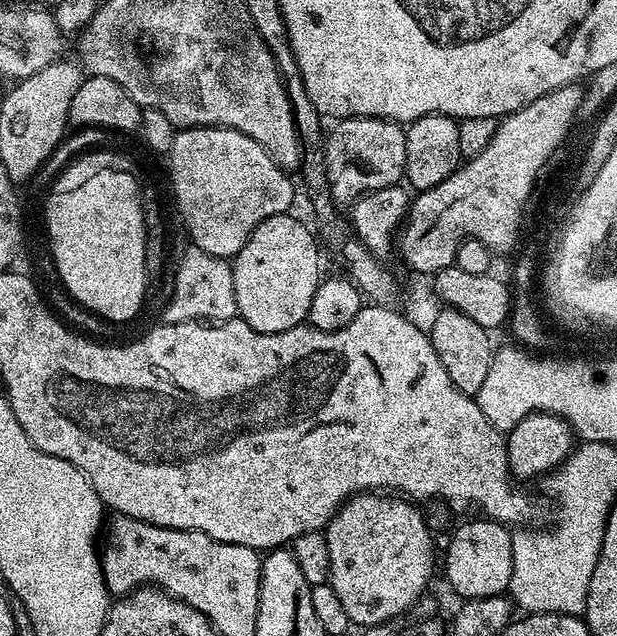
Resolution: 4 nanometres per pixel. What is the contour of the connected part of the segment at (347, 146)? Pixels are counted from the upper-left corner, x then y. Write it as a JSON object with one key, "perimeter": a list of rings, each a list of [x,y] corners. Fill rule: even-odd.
{"perimeter":[[[345,117],[331,133],[325,147],[325,157],[343,157],[343,167],[361,175],[361,189],[375,193],[399,185],[405,174],[405,139],[407,134],[402,124],[384,121],[382,117]]]}

